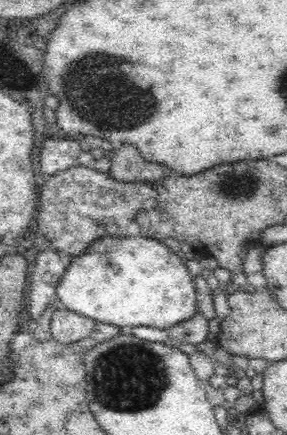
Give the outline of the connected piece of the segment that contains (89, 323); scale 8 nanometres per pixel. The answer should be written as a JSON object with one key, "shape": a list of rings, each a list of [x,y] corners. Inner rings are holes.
{"shape":[[[58,307],[50,317],[50,335],[63,344],[78,342],[90,337],[95,321],[66,307]]]}

